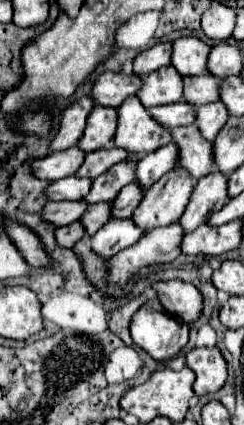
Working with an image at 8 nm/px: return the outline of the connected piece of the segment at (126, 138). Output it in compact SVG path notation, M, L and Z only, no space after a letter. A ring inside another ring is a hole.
M131 96L117 108L117 132L113 142L129 154L149 154L169 144L171 134L147 114L139 98Z

